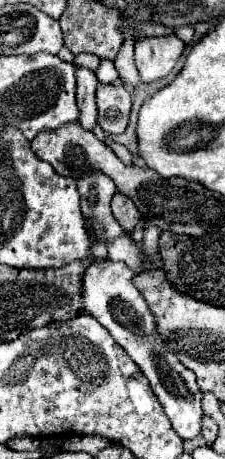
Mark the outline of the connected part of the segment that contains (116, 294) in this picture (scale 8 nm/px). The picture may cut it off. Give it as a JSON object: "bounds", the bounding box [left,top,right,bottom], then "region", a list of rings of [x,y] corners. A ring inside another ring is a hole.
{"bounds":[81,260,203,440],"region":[[[95,260],[87,266],[81,282],[81,300],[83,312],[93,316],[99,324],[103,324],[111,336],[123,346],[123,350],[131,356],[131,360],[141,368],[141,372],[151,382],[151,388],[161,402],[167,418],[171,420],[173,430],[183,440],[193,440],[201,434],[203,424],[203,408],[201,408],[201,392],[195,384],[193,372],[185,370],[181,362],[167,350],[161,348],[161,338],[155,332],[153,316],[143,300],[143,296],[133,286],[131,278],[135,276],[133,270],[127,268],[125,262],[109,262],[109,260]]]}

